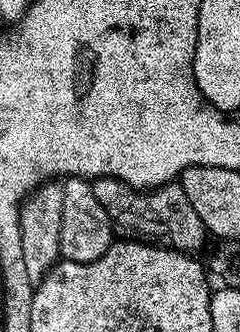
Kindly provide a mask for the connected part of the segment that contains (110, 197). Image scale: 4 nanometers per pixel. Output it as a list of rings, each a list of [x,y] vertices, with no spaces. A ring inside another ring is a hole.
[[[99,176],[92,181],[95,198],[107,210],[111,218],[114,233],[126,240],[139,240],[142,244],[158,244],[161,248],[170,248],[176,252],[197,254],[207,241],[207,233],[199,214],[191,206],[187,194],[183,194],[180,182],[170,182],[161,188],[142,190],[132,188],[121,180],[110,176]]]

